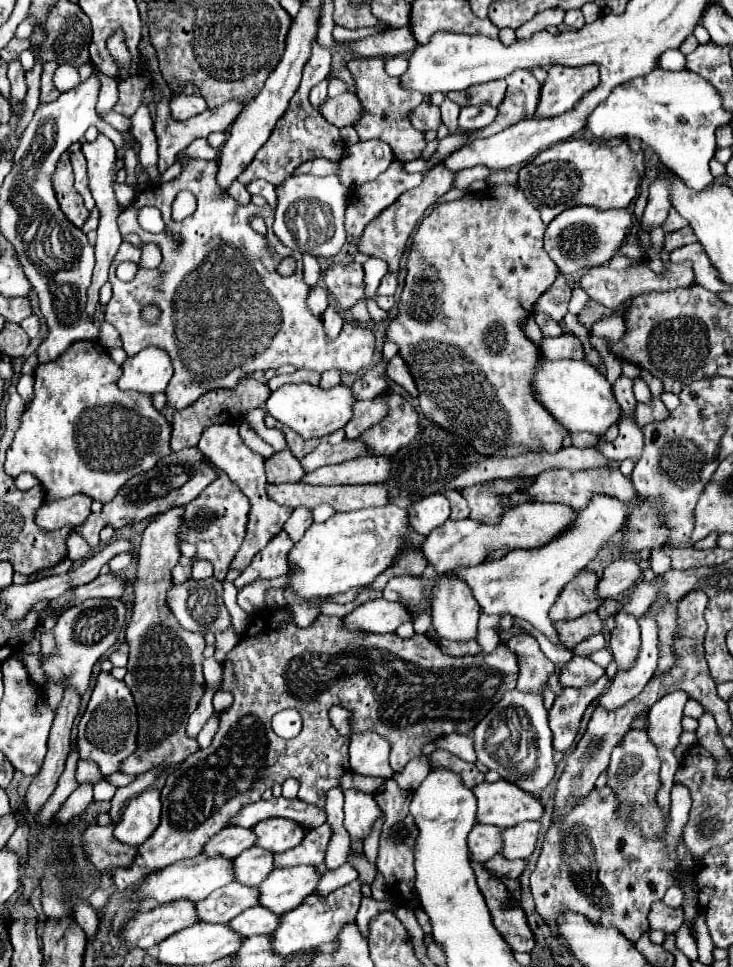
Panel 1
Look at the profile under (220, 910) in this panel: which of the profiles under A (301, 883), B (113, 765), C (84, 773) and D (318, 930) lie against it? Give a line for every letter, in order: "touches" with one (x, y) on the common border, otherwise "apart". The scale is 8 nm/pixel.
A: touches (259, 895)
B: apart
C: apart
D: apart

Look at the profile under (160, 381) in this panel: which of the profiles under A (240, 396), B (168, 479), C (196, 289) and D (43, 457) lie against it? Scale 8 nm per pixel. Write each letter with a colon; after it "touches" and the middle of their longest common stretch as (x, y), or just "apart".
A: apart
B: apart
C: touches (168, 357)
D: touches (129, 390)

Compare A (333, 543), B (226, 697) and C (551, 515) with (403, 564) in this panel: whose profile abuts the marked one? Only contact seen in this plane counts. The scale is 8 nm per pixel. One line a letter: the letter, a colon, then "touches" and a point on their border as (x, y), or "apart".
A: touches (394, 563)
B: apart
C: touches (424, 557)

